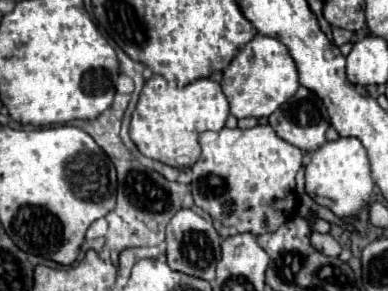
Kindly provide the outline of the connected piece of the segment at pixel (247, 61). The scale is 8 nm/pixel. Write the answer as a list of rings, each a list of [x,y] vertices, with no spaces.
[[[256,34],[238,54],[232,58],[230,66],[222,76],[222,92],[230,102],[230,114],[236,118],[262,118],[270,116],[286,100],[290,100],[298,90],[298,70],[288,54],[286,46],[278,38]]]

